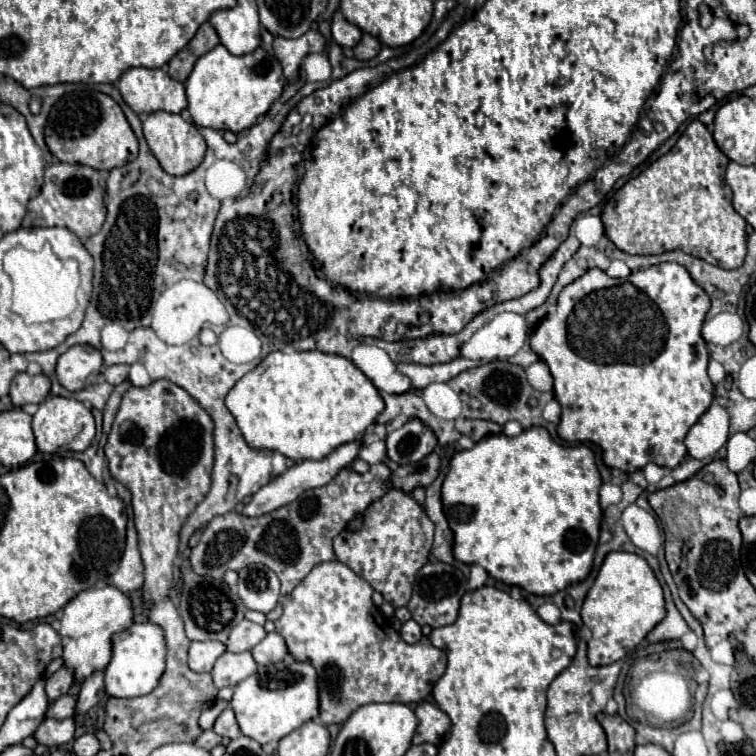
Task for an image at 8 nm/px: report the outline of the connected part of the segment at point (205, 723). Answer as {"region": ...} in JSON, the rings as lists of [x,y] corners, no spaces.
{"region":[[[217,701],[213,707],[209,707],[207,711],[203,711],[201,717],[199,717],[199,727],[201,727],[201,729],[211,729],[213,723],[215,723],[215,719],[219,717],[219,713],[221,713],[227,705],[229,705],[227,701]]]}

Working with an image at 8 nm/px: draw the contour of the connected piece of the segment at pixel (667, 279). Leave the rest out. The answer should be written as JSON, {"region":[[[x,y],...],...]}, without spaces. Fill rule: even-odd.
{"region":[[[659,263],[645,271],[641,269],[637,273],[631,273],[627,279],[611,279],[601,269],[589,269],[589,271],[585,271],[585,275],[581,275],[579,279],[569,283],[559,295],[555,313],[541,319],[531,335],[531,349],[539,355],[541,361],[545,361],[549,365],[549,371],[555,379],[553,395],[555,395],[557,403],[561,405],[561,421],[557,425],[559,437],[565,441],[571,441],[571,443],[573,441],[591,441],[591,443],[599,445],[603,451],[603,461],[611,469],[637,471],[637,469],[643,469],[649,461],[657,463],[661,467],[667,467],[667,469],[675,469],[687,457],[687,449],[683,445],[687,431],[697,423],[697,419],[709,409],[709,405],[713,401],[713,383],[707,375],[709,351],[707,351],[707,343],[701,337],[701,325],[709,311],[709,305],[711,303],[709,303],[707,293],[691,279],[687,269],[677,263]]]}

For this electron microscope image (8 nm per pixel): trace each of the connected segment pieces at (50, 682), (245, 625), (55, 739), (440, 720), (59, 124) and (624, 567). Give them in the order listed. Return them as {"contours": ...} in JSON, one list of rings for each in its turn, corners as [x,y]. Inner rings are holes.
{"contours":[[[[61,667],[57,673],[53,673],[53,675],[47,679],[47,685],[45,685],[47,699],[49,699],[49,701],[55,701],[57,697],[69,693],[71,685],[73,685],[73,675],[71,675],[65,667]]],[[[243,619],[239,625],[233,627],[225,647],[231,653],[241,653],[241,651],[249,651],[251,647],[255,647],[263,637],[265,637],[265,629],[261,625],[255,625],[247,619]]],[[[45,719],[37,727],[37,731],[33,733],[33,737],[41,745],[57,747],[57,745],[63,745],[63,743],[71,741],[73,733],[75,733],[73,719]]],[[[419,703],[415,709],[415,715],[419,719],[419,727],[415,731],[413,737],[413,745],[419,743],[433,743],[433,745],[441,745],[443,737],[451,725],[451,719],[433,703]]],[[[93,89],[67,93],[53,105],[45,125],[45,143],[59,161],[89,165],[99,171],[123,167],[137,155],[137,137],[121,107],[109,95]]],[[[607,553],[593,587],[581,607],[581,619],[591,629],[587,655],[591,665],[609,665],[633,651],[641,639],[665,617],[663,589],[647,561],[637,553]]]]}

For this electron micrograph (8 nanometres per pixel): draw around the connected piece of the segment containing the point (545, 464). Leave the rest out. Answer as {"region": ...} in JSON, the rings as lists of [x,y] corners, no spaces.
{"region":[[[531,427],[525,429],[521,435],[517,437],[507,437],[503,433],[499,435],[487,435],[481,441],[475,443],[473,449],[467,451],[459,451],[453,455],[451,463],[449,463],[449,471],[447,477],[441,485],[441,501],[443,501],[443,513],[449,521],[449,527],[453,531],[453,557],[461,563],[475,563],[481,565],[493,579],[503,581],[507,585],[517,585],[521,589],[525,589],[527,593],[533,595],[553,595],[561,589],[565,589],[567,585],[579,583],[583,581],[593,565],[595,547],[599,541],[599,531],[601,531],[601,507],[599,507],[599,487],[601,487],[601,477],[599,471],[595,467],[595,455],[589,447],[585,445],[577,445],[577,447],[565,447],[559,445],[551,439],[549,431],[545,427]]]}

